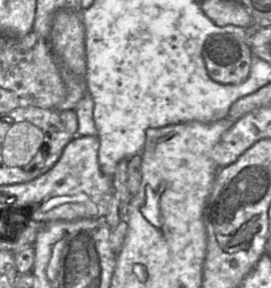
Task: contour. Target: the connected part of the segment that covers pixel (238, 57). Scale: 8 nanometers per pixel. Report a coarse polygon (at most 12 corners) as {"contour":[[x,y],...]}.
{"contour":[[211,35],[202,54],[221,84],[246,80],[254,55],[249,39]]}

